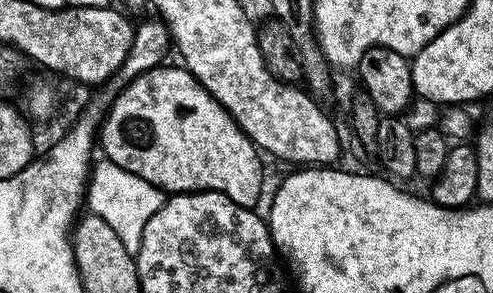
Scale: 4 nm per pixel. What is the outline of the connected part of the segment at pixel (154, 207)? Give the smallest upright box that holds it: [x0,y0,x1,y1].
[86,158,165,254]

